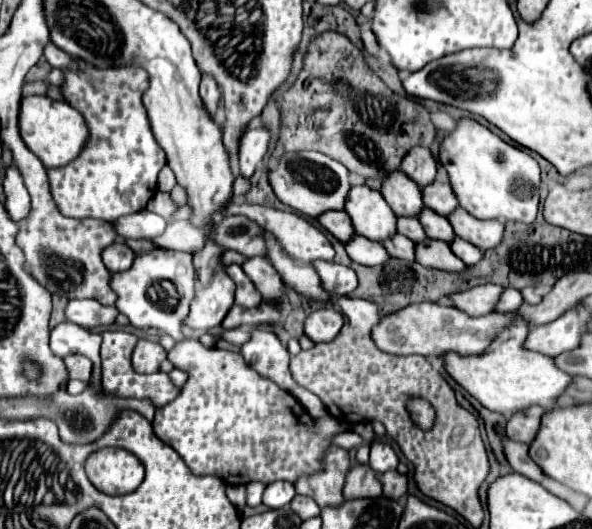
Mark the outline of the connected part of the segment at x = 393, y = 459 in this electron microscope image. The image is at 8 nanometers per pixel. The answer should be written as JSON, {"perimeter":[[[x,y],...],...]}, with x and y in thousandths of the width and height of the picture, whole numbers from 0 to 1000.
{"perimeter":[[[630,837],[630,841],[627,841],[623,879],[627,879],[637,894],[654,894],[654,890],[671,887],[674,864],[671,864],[667,849],[664,849],[657,837]]]}

